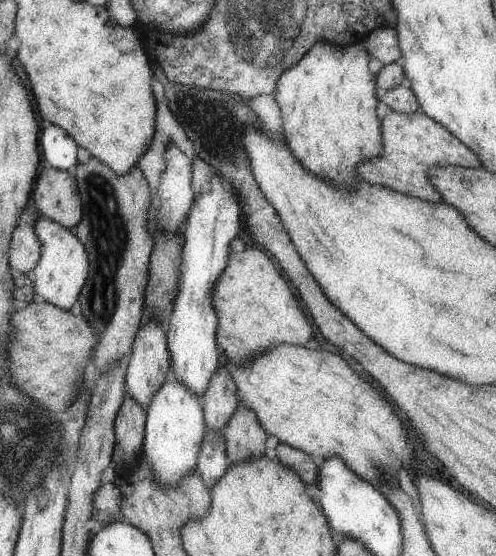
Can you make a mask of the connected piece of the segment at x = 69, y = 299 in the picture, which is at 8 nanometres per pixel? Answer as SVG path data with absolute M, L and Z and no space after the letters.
M41 217L36 222L36 234L43 246L40 262L29 277L36 282L36 291L40 300L53 303L55 306L69 310L83 292L91 274L91 260L88 258L88 249L77 234L71 234L67 227L53 219Z

